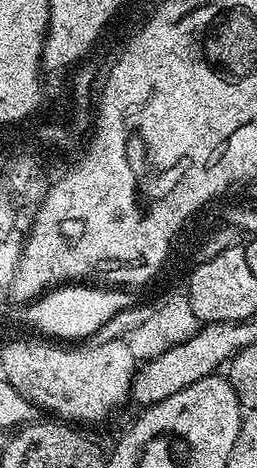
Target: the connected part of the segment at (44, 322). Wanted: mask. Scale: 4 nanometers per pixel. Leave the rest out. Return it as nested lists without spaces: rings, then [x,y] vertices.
[[[69,284],[43,293],[33,301],[29,301],[23,309],[23,329],[34,330],[37,335],[47,336],[60,342],[76,342],[93,337],[101,326],[112,316],[128,309],[134,304],[134,298],[120,288],[93,286],[90,284]]]

